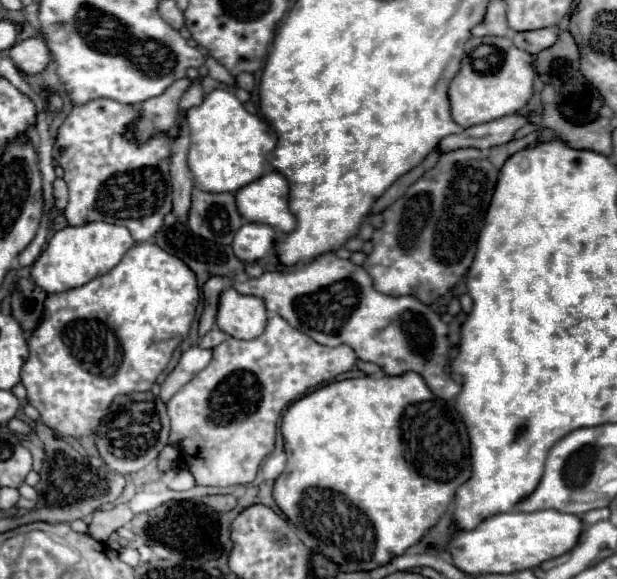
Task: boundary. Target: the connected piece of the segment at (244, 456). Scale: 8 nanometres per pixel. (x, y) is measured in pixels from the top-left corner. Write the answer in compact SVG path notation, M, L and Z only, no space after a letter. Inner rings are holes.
M272 316L264 332L254 340L236 340L228 338L214 348L212 362L196 374L186 386L182 386L168 402L168 416L172 424L170 444L178 446L188 460L202 460L202 464L188 466L196 478L196 484L202 486L234 486L250 484L256 478L260 462L276 446L276 428L282 416L282 410L302 398L308 390L314 390L336 376L348 372L356 362L356 354L350 346L320 346L312 342L300 330L288 326L280 316Z

